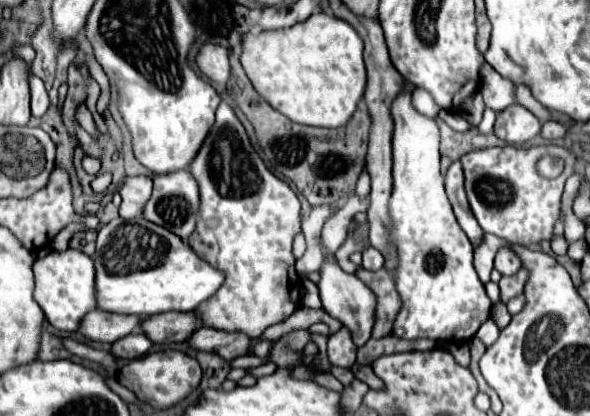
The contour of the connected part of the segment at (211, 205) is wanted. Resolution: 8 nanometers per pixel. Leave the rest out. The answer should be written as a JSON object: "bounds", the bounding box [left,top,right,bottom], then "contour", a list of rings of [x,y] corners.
{"bounds":[188,101,300,339],"contour":[[[226,101],[218,105],[214,127],[210,127],[210,135],[204,139],[198,155],[188,165],[188,171],[194,175],[200,189],[200,219],[188,243],[212,267],[226,273],[226,281],[218,289],[218,295],[210,297],[196,311],[202,323],[210,327],[242,331],[256,339],[266,327],[284,321],[300,307],[300,279],[292,257],[292,239],[300,231],[300,201],[288,183],[268,171],[254,151],[244,125]]]}

